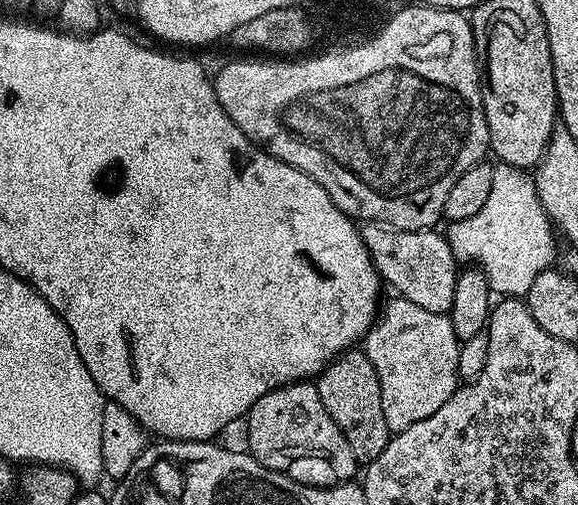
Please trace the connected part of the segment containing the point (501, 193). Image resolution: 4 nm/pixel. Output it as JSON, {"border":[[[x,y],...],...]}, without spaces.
{"border":[[[495,163],[488,202],[472,218],[453,221],[449,227],[444,235],[455,260],[480,268],[487,276],[491,293],[499,297],[526,297],[532,282],[555,263],[556,228],[541,204],[535,181],[516,166]]]}

